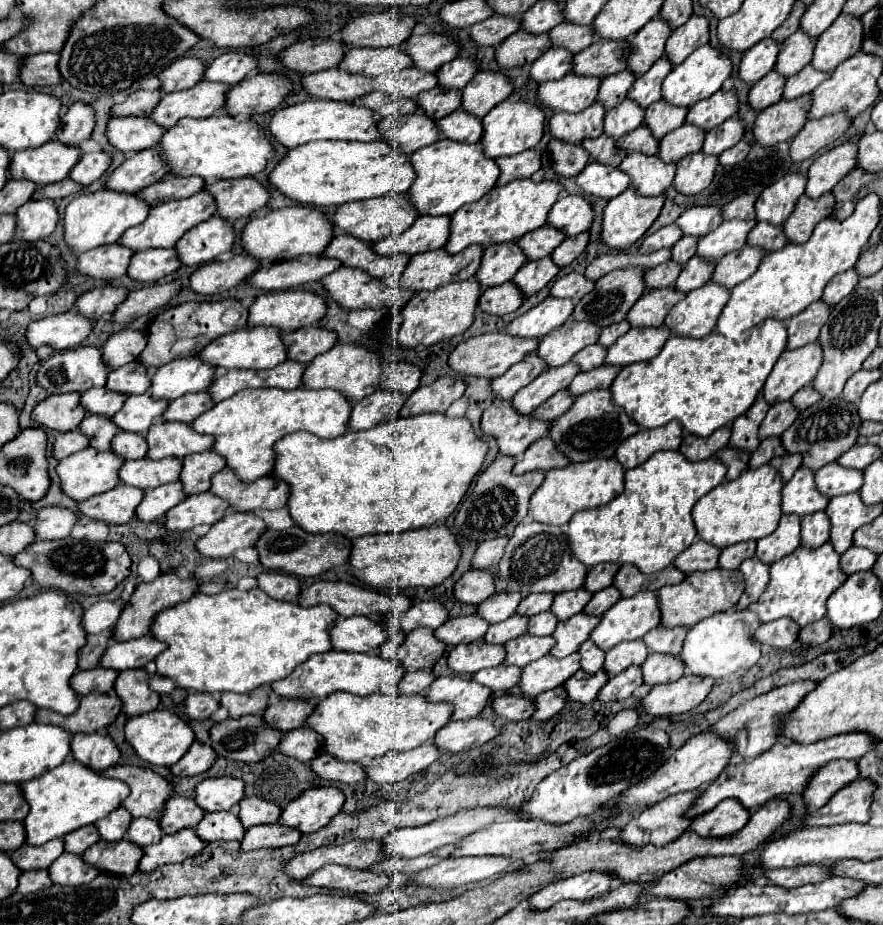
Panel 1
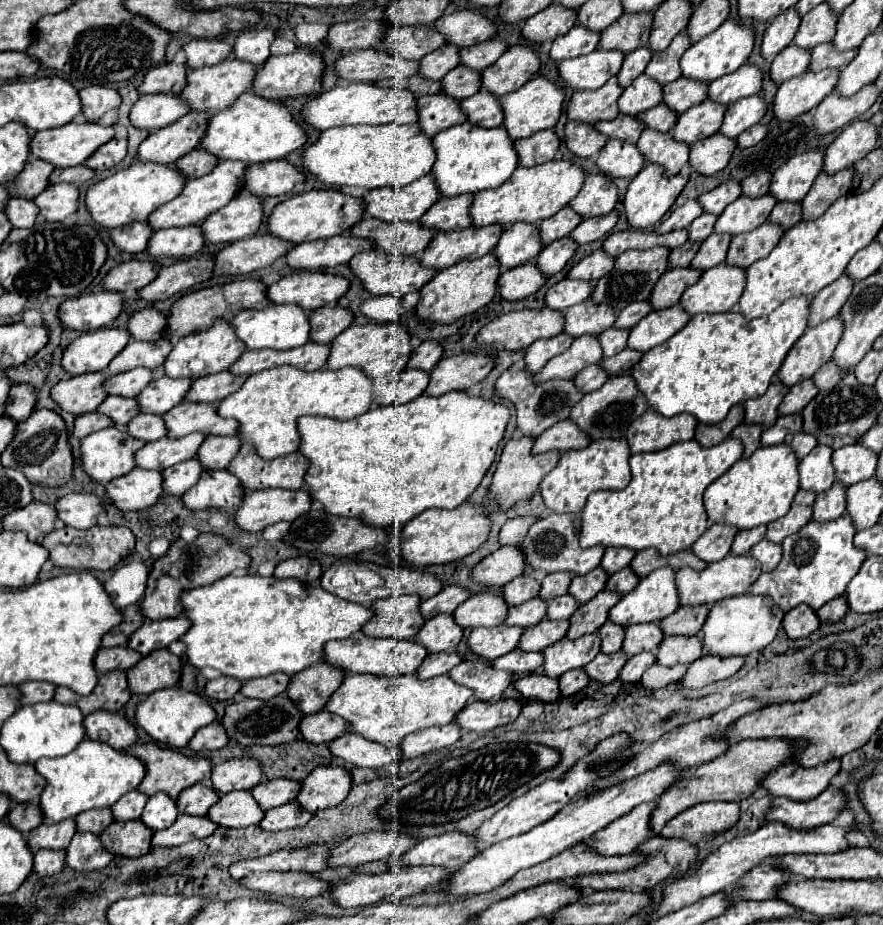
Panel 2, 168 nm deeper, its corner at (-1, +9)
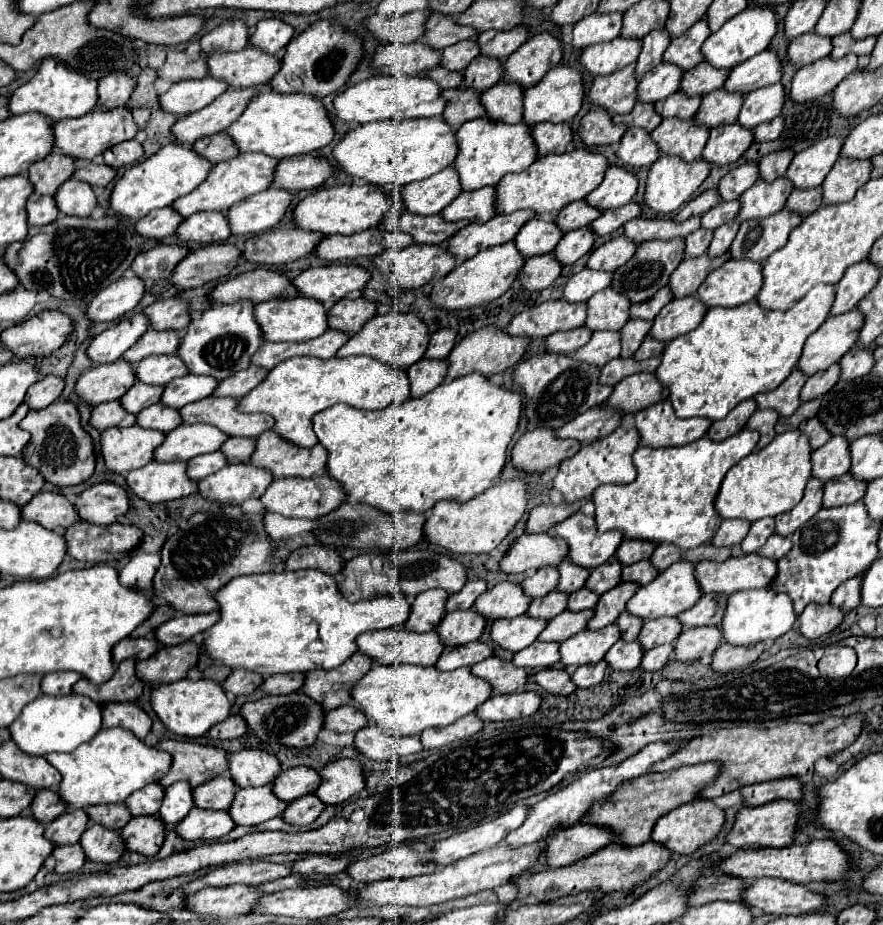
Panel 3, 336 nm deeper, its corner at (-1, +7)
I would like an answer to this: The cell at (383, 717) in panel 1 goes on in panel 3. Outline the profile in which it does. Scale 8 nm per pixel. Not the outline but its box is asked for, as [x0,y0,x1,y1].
[351,664,491,736]

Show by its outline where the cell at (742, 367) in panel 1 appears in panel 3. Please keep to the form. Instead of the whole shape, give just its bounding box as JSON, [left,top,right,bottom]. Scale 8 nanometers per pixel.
[657,284,835,420]

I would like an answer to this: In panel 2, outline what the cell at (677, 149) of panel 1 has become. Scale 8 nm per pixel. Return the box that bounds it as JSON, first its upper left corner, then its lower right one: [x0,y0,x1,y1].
[673,100,725,144]

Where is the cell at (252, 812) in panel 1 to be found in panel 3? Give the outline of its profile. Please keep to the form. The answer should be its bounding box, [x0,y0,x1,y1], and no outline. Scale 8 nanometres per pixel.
[273,766,321,802]

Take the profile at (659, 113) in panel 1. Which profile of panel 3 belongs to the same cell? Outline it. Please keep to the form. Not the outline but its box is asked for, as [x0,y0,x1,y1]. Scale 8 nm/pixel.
[681,62,729,96]

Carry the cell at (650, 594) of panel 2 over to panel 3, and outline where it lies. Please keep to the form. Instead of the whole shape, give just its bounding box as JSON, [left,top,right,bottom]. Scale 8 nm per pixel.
[627,560,703,620]

